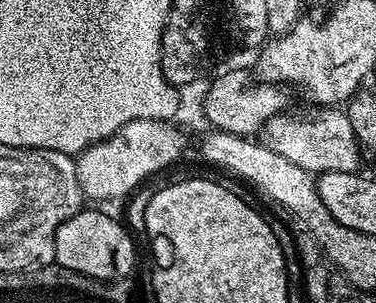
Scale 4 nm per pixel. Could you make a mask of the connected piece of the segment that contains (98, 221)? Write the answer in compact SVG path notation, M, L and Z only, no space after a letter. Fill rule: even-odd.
M82 210L63 226L55 234L55 261L68 271L75 271L78 277L112 281L122 279L125 276L134 275L133 263L137 256L133 253L133 240L129 232L117 220L112 220L105 212L88 212Z

